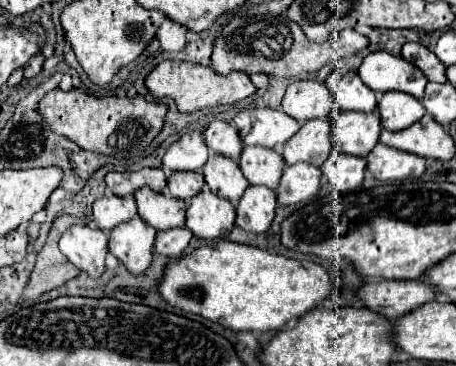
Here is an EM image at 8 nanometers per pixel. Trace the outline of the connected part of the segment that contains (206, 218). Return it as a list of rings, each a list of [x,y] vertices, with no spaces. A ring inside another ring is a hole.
[[[207,187],[191,199],[187,207],[187,229],[199,239],[219,239],[235,227],[235,207],[231,201],[213,195]]]

